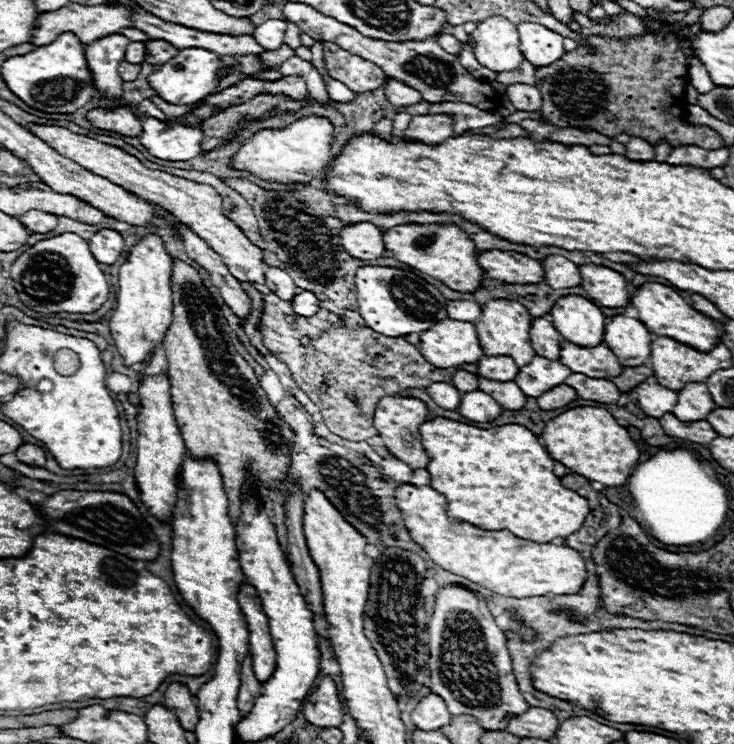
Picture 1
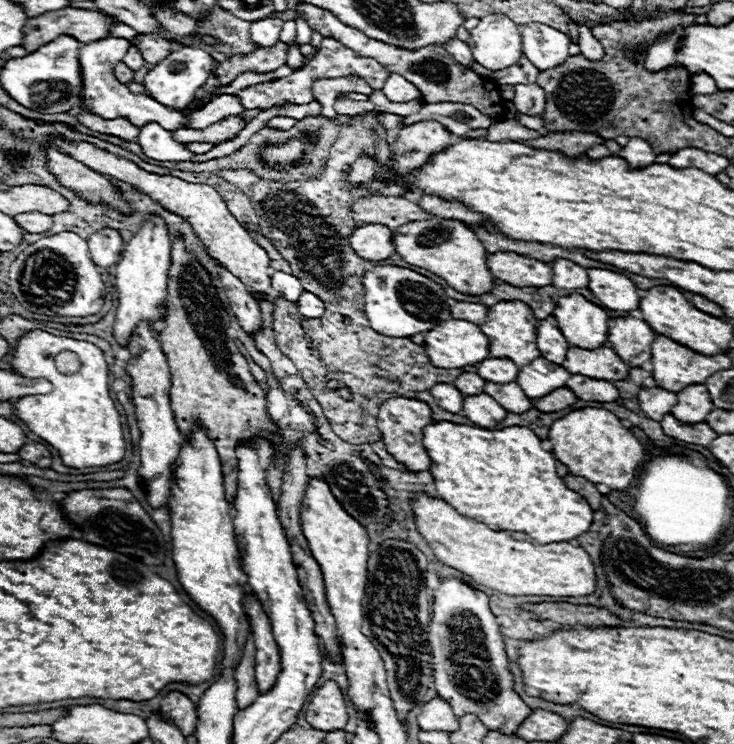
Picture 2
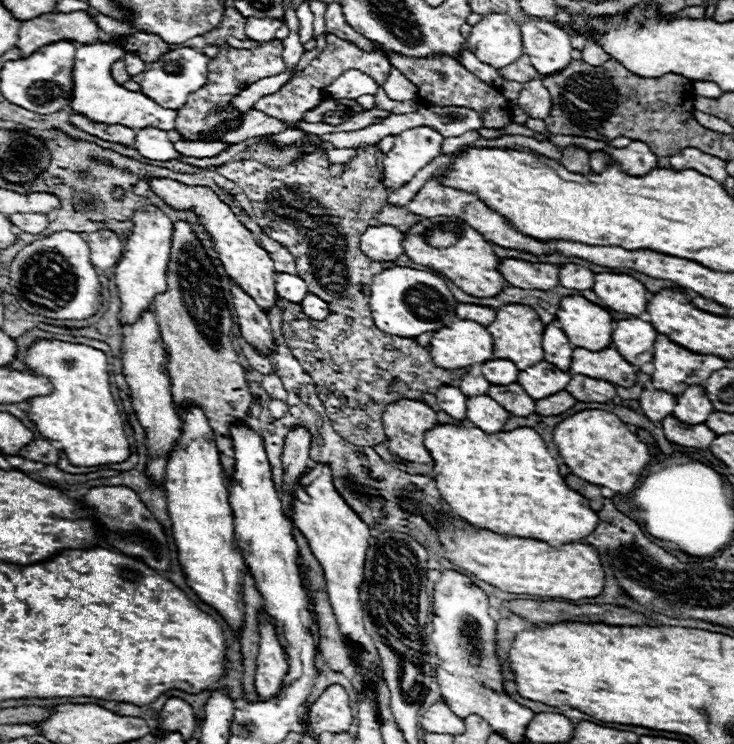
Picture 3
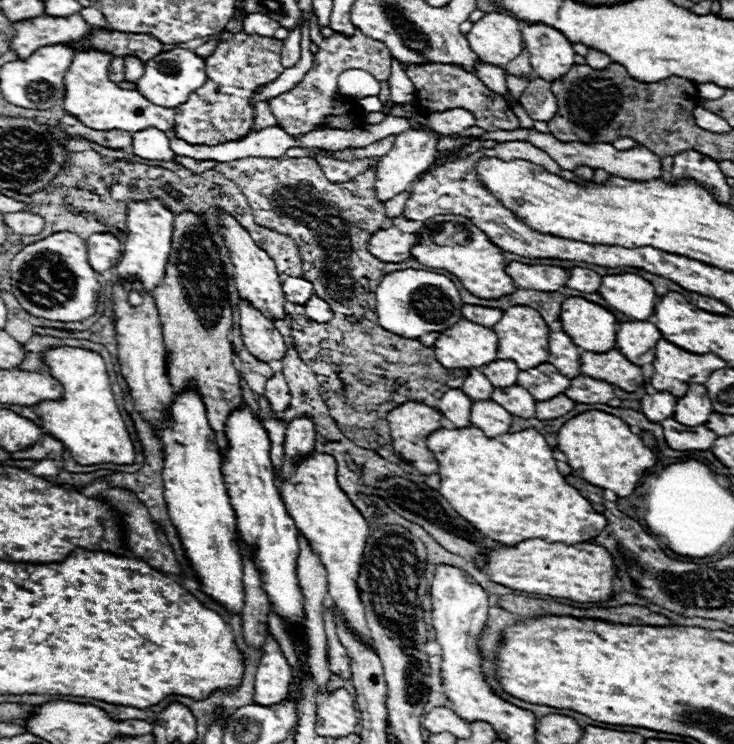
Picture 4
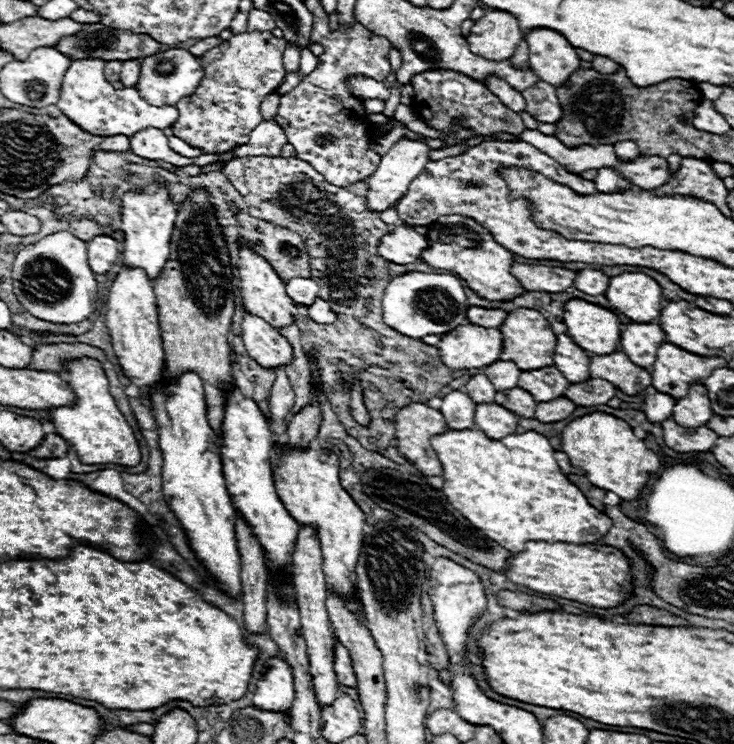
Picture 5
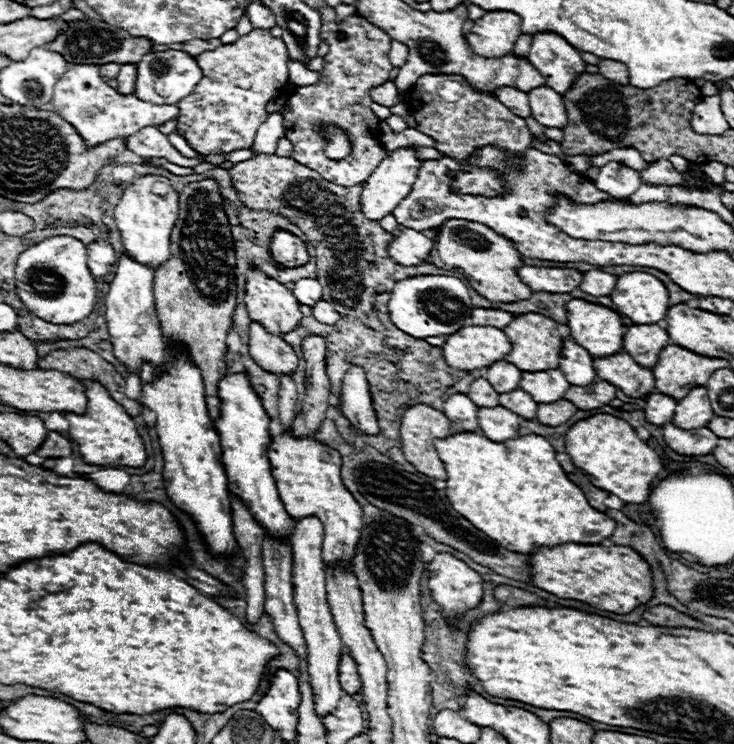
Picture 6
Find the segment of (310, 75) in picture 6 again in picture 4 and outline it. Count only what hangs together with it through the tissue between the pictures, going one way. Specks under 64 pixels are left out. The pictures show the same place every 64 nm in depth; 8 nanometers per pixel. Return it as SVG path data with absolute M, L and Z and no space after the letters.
M292 30L290 36L284 40L284 50L282 50L282 66L292 68L300 60L300 32Z

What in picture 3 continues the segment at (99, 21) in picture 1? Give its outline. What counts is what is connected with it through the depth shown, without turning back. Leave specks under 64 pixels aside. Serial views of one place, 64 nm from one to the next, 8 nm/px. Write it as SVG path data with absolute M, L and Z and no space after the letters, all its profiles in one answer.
M48 12L32 20L24 20L20 26L18 50L22 56L30 56L34 50L52 44L54 40L74 40L78 44L92 44L100 38L100 28L86 12L56 14Z

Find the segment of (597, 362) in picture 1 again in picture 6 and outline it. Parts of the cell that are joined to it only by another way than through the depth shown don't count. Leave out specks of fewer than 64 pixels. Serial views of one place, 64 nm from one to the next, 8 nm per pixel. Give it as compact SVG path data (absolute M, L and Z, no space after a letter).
M624 352L608 358L594 358L594 370L600 380L614 384L630 398L646 398L656 388L652 370L638 366L632 356Z

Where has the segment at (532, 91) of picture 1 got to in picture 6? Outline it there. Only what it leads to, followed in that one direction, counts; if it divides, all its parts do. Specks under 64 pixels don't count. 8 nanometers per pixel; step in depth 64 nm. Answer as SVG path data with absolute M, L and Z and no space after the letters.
M550 86L534 88L532 92L528 92L528 100L530 100L532 118L536 118L542 126L558 130L566 128L568 124L566 106L562 102L562 96L554 92Z

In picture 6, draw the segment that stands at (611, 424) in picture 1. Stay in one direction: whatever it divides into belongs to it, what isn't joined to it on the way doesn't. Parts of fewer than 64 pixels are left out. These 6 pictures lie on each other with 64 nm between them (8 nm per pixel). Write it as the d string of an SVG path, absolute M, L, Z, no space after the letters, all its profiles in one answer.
M596 414L576 422L566 432L566 452L572 458L574 466L590 476L590 482L594 486L618 496L626 504L644 504L650 496L654 478L664 468L660 456L644 440L638 438L628 422L606 414Z

